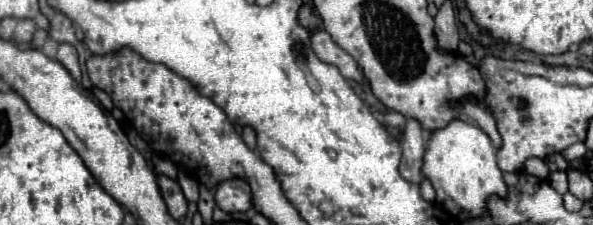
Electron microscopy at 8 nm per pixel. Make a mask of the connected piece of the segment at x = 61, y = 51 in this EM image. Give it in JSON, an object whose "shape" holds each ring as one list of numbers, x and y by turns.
{"shape":[[60,44,56,52,56,60,72,74,74,80,80,80,80,64,78,64,78,52,72,44]]}

